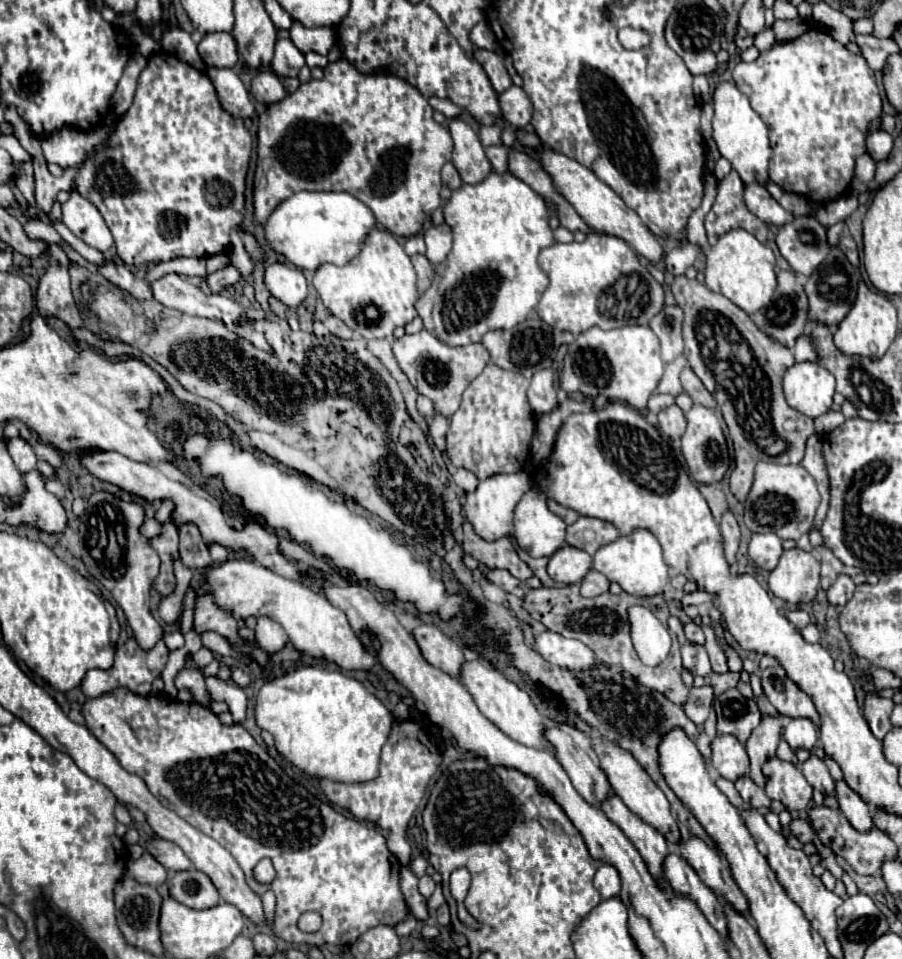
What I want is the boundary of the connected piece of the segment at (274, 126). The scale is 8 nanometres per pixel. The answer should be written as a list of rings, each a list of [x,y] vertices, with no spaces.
[[[338,59],[334,63],[328,63],[324,67],[324,79],[316,81],[308,81],[304,85],[300,85],[294,93],[286,95],[282,101],[270,105],[262,115],[260,115],[260,125],[258,125],[258,163],[256,163],[256,173],[254,173],[254,215],[256,215],[256,223],[266,223],[270,213],[276,209],[276,205],[280,205],[280,201],[288,199],[292,193],[298,191],[346,191],[350,195],[354,195],[356,199],[360,199],[362,203],[366,203],[376,221],[388,229],[394,235],[402,235],[402,237],[412,237],[422,229],[424,217],[428,213],[432,213],[436,207],[440,207],[442,199],[440,199],[440,169],[444,163],[448,163],[452,159],[452,137],[448,133],[448,129],[444,129],[440,123],[436,123],[432,119],[432,107],[428,103],[428,99],[408,81],[396,77],[394,73],[386,71],[386,69],[378,69],[374,73],[360,73],[348,59]]]

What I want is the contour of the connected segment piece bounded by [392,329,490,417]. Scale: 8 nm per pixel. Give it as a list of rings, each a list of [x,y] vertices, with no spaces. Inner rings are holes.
[[[422,329],[416,335],[404,335],[402,339],[394,339],[392,351],[400,369],[408,375],[410,383],[418,389],[418,393],[432,399],[434,409],[444,417],[450,417],[456,413],[456,409],[460,407],[460,397],[464,389],[478,377],[478,373],[490,361],[488,351],[480,343],[472,343],[466,347],[448,347],[426,329]]]

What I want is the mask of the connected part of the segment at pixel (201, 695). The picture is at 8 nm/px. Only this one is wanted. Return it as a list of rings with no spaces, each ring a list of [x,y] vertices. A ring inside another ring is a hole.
[[[186,657],[184,667],[178,671],[178,675],[174,679],[174,685],[176,685],[176,689],[184,689],[186,687],[188,691],[192,691],[194,701],[198,701],[200,705],[208,705],[210,703],[208,691],[204,687],[204,677],[198,671],[198,665],[192,661],[192,657]]]

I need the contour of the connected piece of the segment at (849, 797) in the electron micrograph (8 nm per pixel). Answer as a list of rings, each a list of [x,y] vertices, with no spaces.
[[[844,781],[836,783],[836,797],[840,803],[840,811],[846,815],[846,819],[856,831],[868,833],[868,829],[874,827],[866,801],[856,791],[852,791]]]

